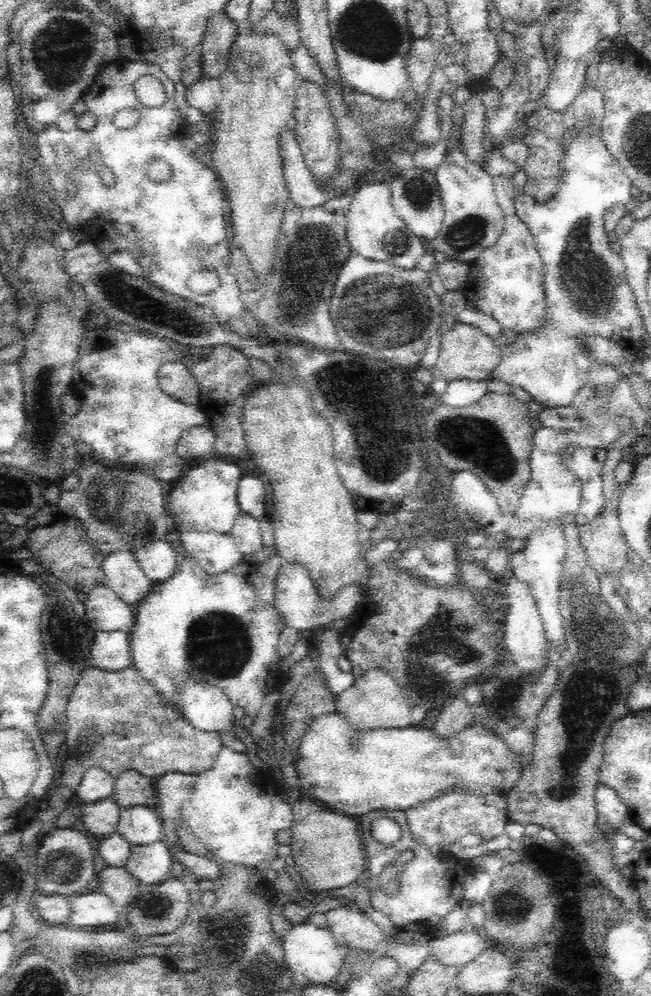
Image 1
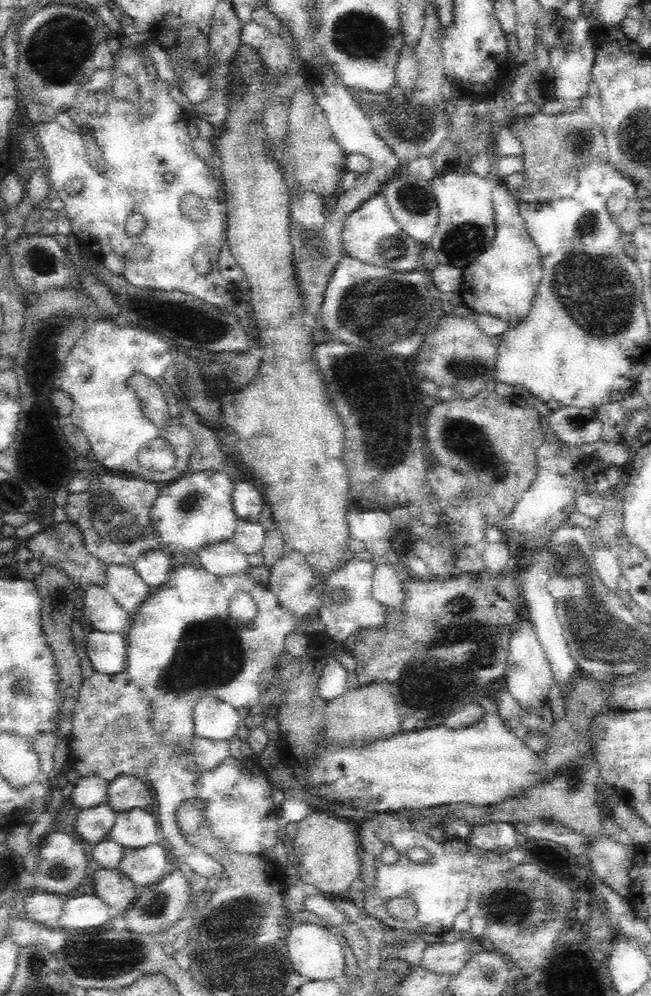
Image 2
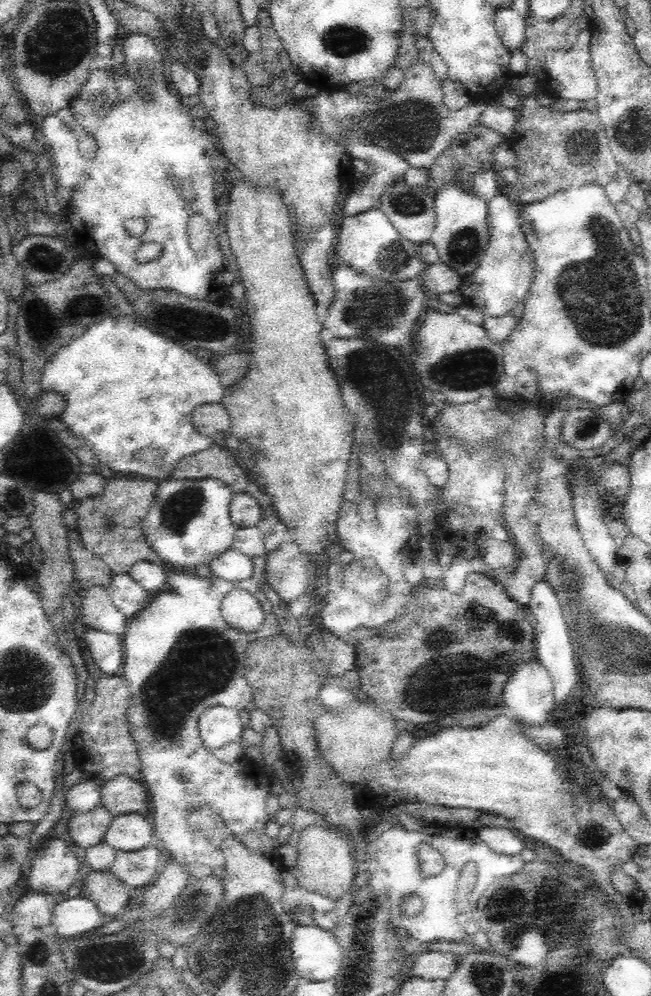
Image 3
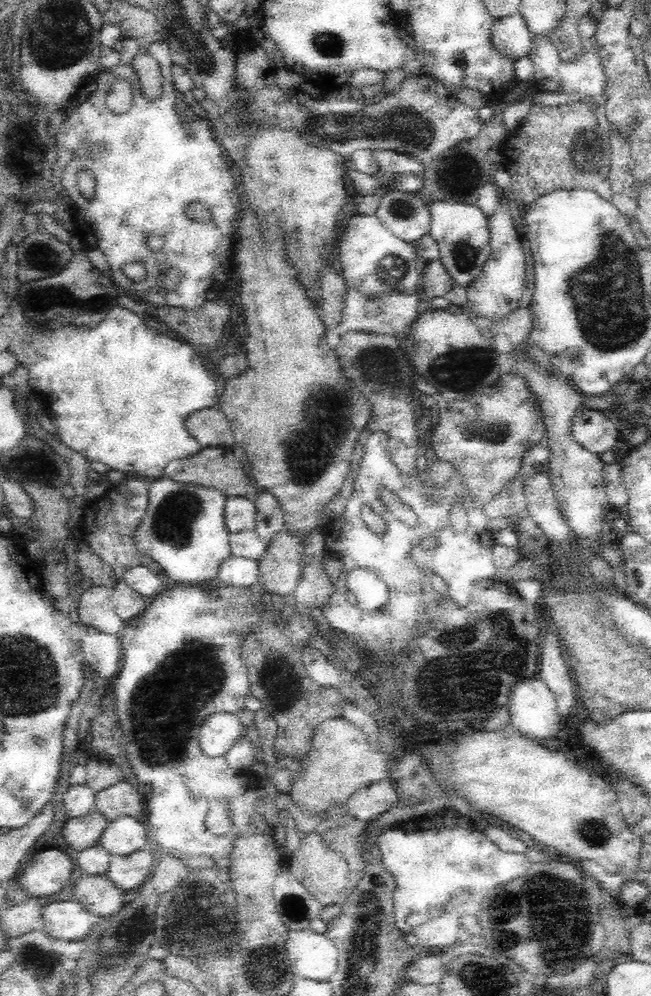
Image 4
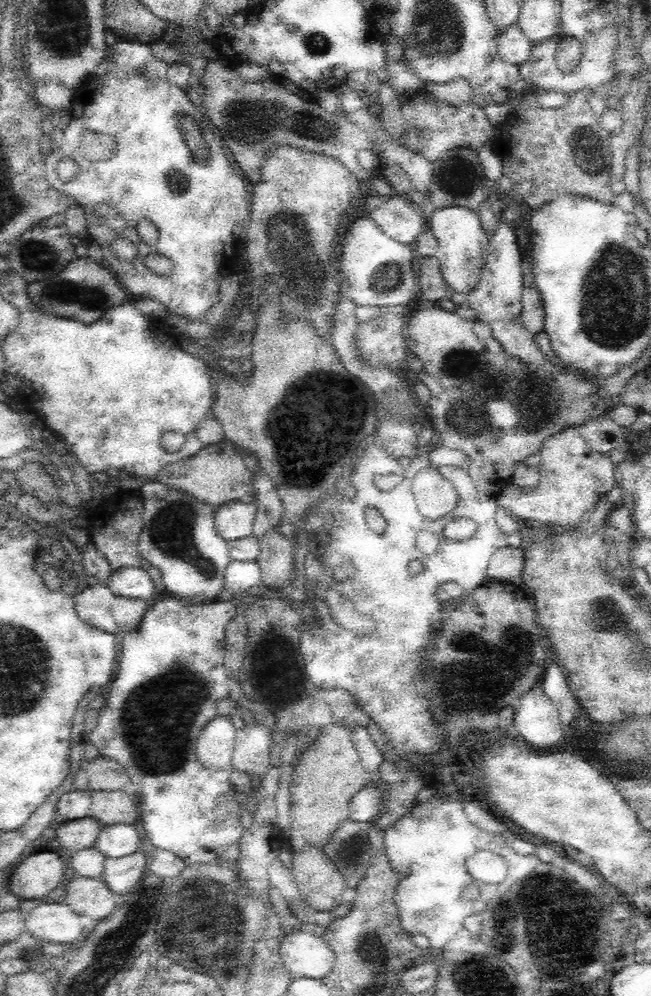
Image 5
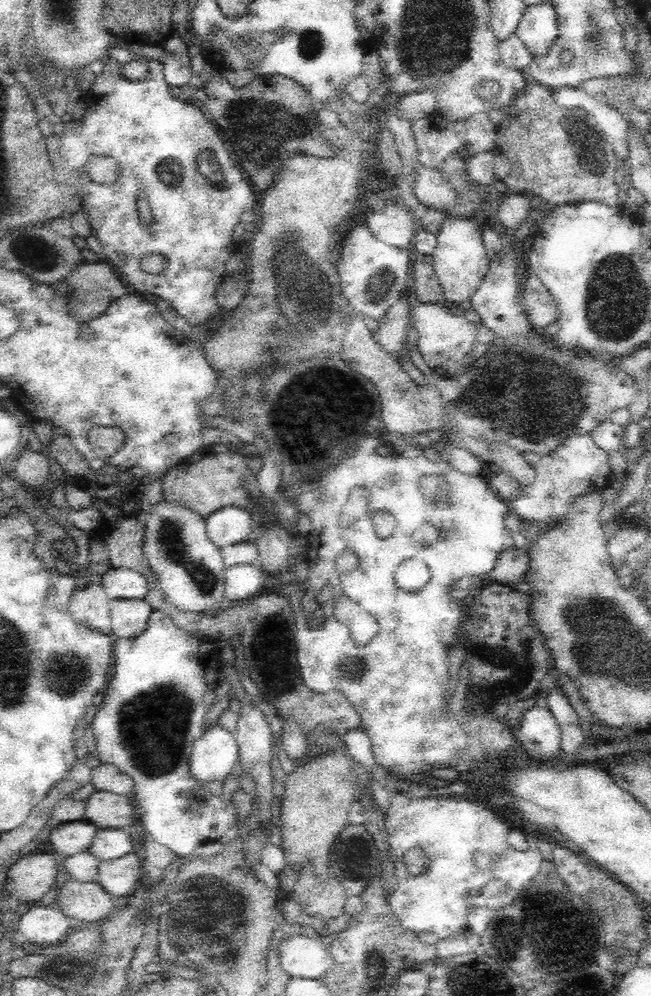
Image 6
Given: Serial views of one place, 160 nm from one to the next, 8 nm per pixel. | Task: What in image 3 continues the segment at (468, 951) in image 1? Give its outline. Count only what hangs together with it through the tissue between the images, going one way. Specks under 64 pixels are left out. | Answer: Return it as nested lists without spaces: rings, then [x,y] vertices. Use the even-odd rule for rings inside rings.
[[[428,951],[416,953],[412,973],[423,980],[448,980],[456,971],[456,955],[452,952]]]

